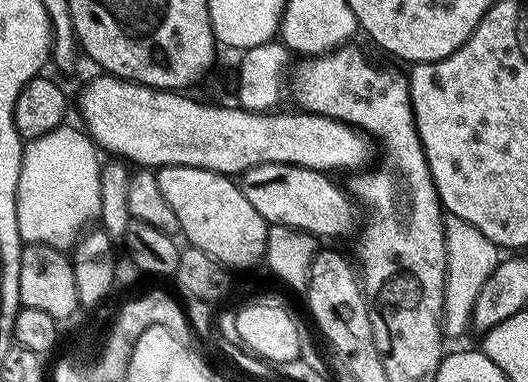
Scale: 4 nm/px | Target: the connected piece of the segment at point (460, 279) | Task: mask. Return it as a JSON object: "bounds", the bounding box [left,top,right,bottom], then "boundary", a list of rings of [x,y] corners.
{"bounds":[444,216,502,338],"boundary":[[[457,216],[445,219],[444,233],[447,236],[447,288],[446,306],[444,307],[444,331],[449,338],[460,338],[468,334],[472,325],[474,305],[487,279],[502,262],[501,249],[490,242],[481,231],[462,221]]]}

